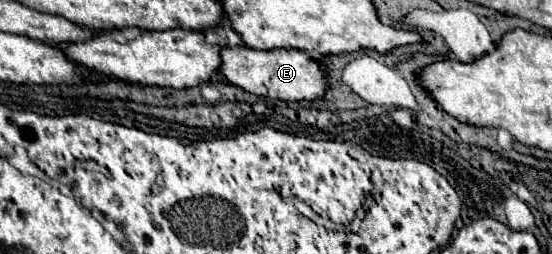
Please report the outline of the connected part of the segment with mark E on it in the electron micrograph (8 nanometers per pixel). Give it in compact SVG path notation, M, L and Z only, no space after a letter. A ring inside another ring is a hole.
M222 47L220 51L220 75L224 79L248 93L282 99L282 101L312 101L322 97L328 89L326 73L322 71L320 63L296 49L270 49L270 51L256 51L248 47Z

